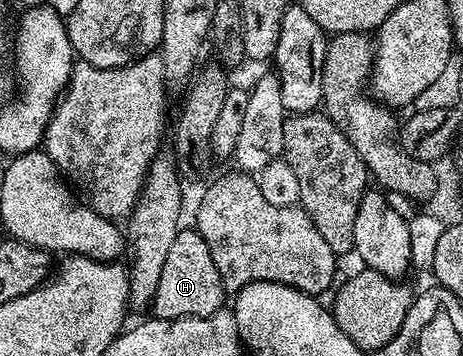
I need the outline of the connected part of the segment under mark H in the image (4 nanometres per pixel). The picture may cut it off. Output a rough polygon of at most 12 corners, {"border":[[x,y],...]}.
{"border":[[195,227],[181,228],[150,306],[157,321],[209,317],[224,284]]}

